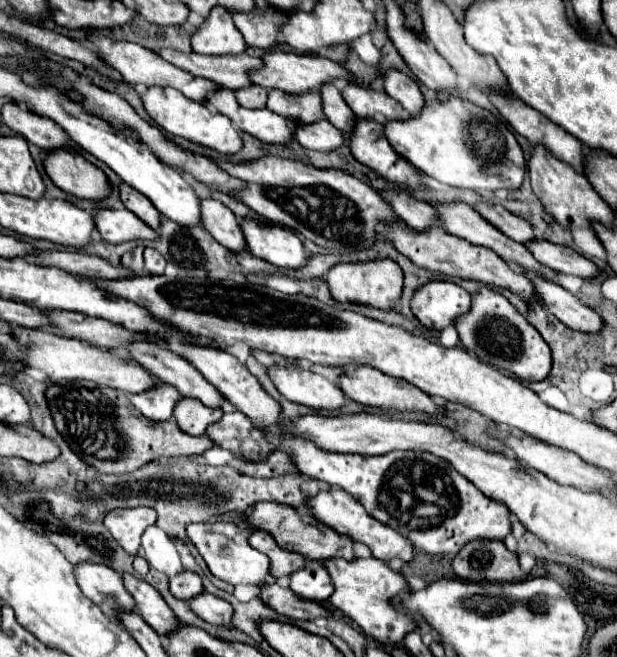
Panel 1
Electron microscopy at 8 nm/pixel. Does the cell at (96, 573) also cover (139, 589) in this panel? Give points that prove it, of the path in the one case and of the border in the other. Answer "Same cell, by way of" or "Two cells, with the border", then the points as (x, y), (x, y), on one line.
Two cells, with the border (120, 573), (125, 588), (127, 589), (127, 592), (129, 592), (129, 594), (133, 597), (134, 605), (136, 606), (136, 611)

